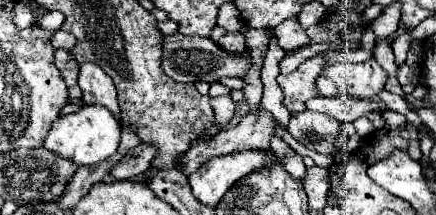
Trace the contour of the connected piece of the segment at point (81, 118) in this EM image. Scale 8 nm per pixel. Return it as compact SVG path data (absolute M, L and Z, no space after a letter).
M83 106L75 114L59 116L53 122L43 146L47 150L51 150L55 156L67 158L67 160L75 162L77 166L93 166L93 164L99 164L99 162L107 160L111 154L115 154L115 150L119 146L119 132L121 132L121 126L107 112L107 108Z

